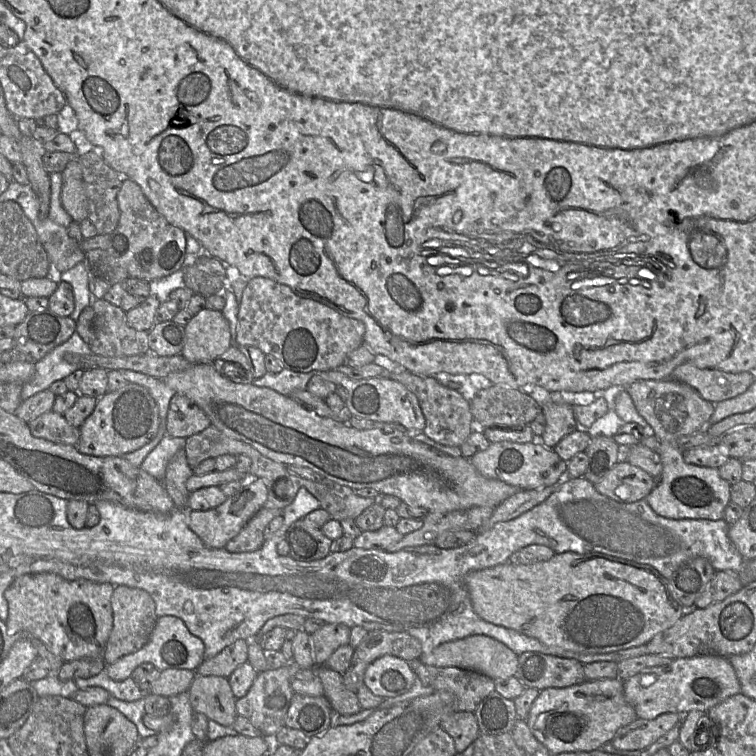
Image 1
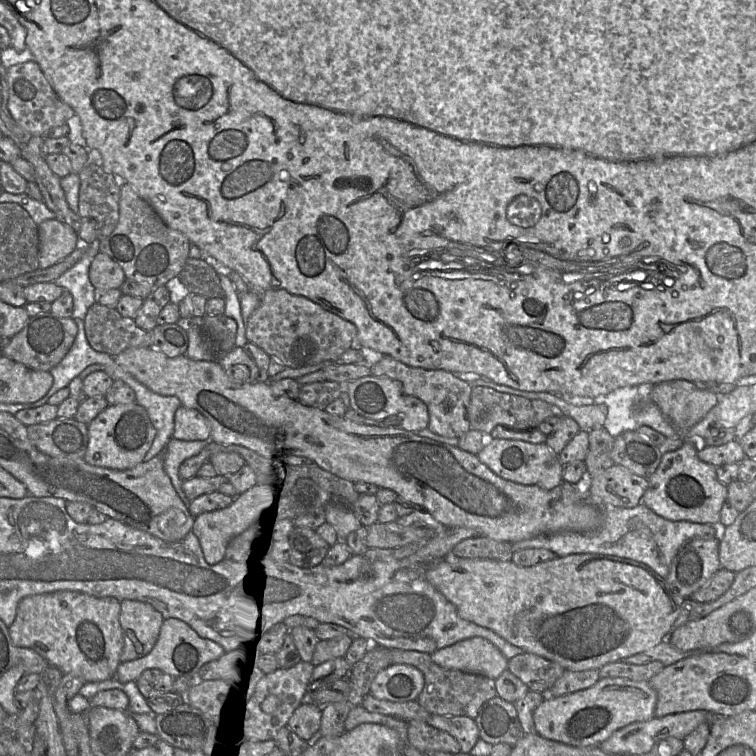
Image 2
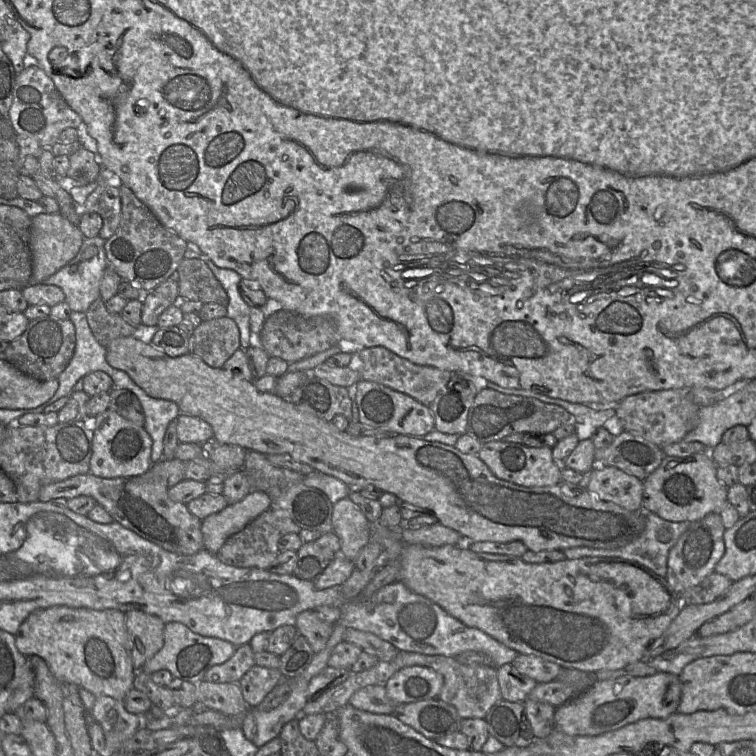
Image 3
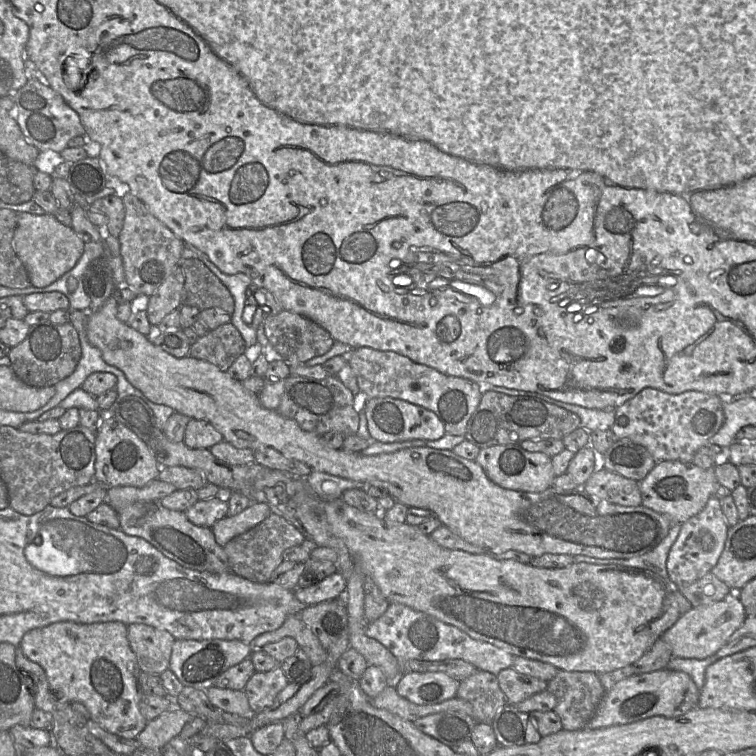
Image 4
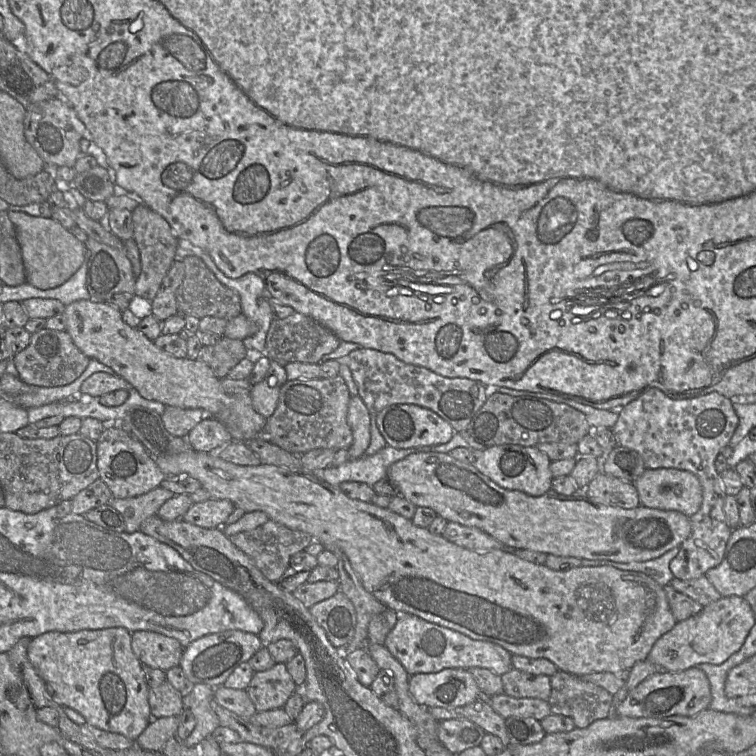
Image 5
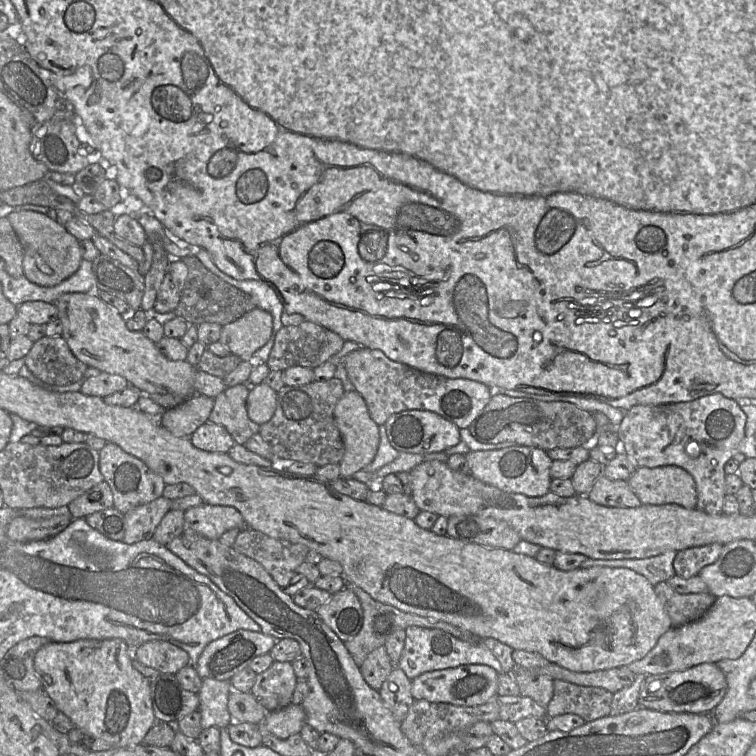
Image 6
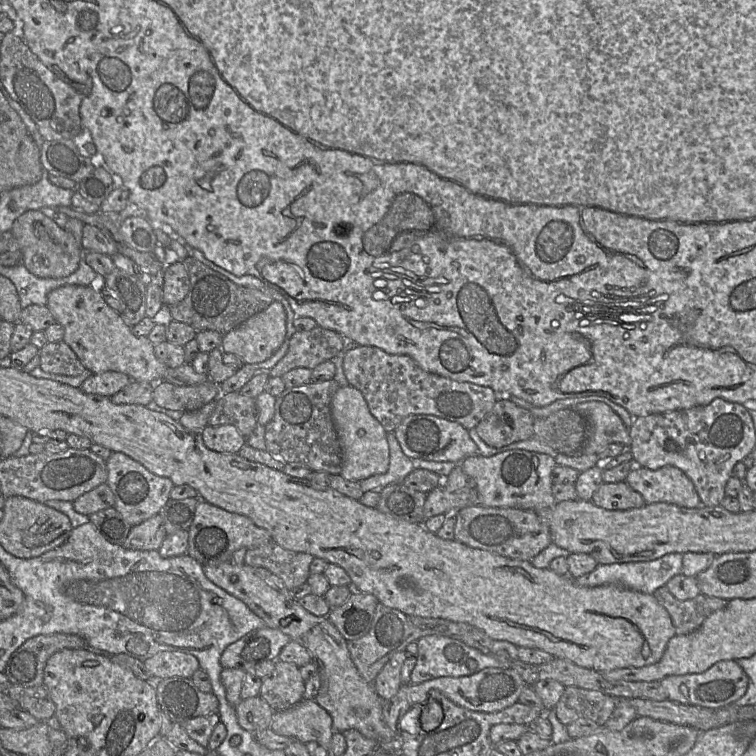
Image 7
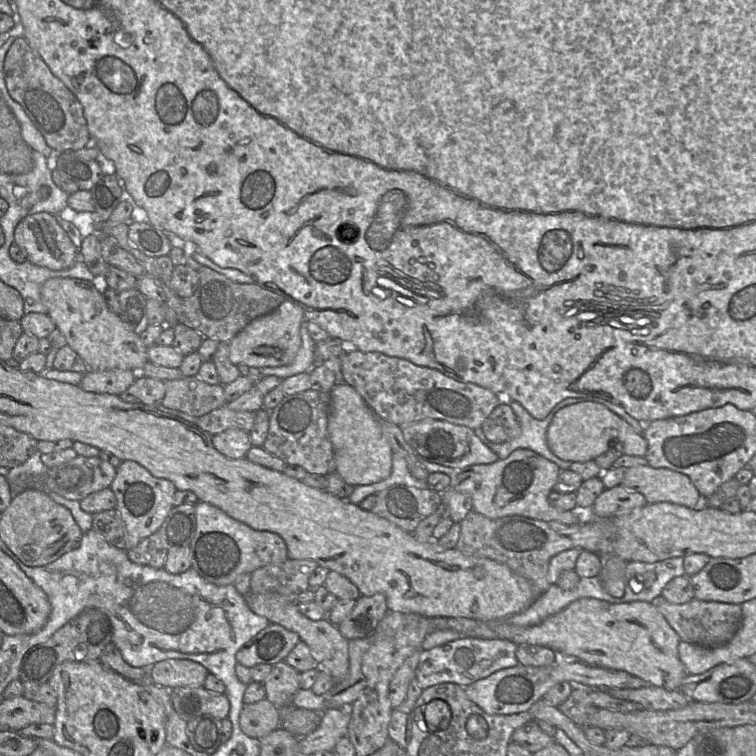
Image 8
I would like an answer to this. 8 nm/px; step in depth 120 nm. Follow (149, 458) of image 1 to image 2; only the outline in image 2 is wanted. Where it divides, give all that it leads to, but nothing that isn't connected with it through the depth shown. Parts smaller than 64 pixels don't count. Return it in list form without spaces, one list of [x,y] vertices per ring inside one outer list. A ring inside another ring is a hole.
[[[171,438],[165,450],[164,470],[181,500],[188,505],[189,500],[182,491],[183,480],[179,476],[179,467],[187,459],[197,455],[211,440],[178,440]]]

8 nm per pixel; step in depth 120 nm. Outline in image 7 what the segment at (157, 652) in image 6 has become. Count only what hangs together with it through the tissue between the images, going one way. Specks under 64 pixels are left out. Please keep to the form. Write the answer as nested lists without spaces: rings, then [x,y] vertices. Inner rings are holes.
[[[159,652],[143,663],[156,680],[170,677],[191,678],[200,669],[198,659],[184,652]]]

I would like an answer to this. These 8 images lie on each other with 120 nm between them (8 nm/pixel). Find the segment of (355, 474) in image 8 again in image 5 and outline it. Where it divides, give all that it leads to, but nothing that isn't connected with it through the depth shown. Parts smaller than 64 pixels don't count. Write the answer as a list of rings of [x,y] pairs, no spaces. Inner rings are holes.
[[[352,396],[347,422],[353,434],[353,443],[348,449],[349,459],[356,460],[365,455],[371,441],[371,414],[360,396]]]

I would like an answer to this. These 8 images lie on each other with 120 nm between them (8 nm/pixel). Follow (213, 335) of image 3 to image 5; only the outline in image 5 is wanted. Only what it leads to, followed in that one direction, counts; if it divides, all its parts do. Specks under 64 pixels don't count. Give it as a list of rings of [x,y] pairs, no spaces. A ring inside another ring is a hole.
[[[221,336],[214,345],[202,346],[196,360],[206,363],[219,379],[227,377],[230,370],[247,356],[242,340]]]

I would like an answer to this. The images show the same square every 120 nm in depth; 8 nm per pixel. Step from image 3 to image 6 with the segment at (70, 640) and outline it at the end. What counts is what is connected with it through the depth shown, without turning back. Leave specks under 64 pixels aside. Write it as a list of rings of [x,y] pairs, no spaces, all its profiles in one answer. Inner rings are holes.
[[[121,639],[50,641],[35,653],[34,668],[41,682],[41,689],[53,700],[57,710],[65,714],[75,728],[106,741],[111,748],[126,748],[143,743],[144,737],[156,723],[150,682],[133,667],[130,649]]]

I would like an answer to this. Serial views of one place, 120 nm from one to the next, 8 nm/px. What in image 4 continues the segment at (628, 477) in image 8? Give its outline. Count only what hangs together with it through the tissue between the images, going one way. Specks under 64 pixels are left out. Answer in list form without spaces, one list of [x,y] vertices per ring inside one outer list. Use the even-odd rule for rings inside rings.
[[[658,461],[648,475],[639,482],[642,505],[650,508],[673,523],[683,524],[696,516],[706,506],[708,500],[721,493],[714,468],[703,469],[695,464],[681,461]]]

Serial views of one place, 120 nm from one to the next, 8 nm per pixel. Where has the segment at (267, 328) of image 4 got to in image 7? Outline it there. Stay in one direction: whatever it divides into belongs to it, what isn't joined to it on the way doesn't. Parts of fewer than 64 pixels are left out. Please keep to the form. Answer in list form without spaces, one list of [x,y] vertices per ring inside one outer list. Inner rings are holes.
[[[316,326],[311,330],[296,331],[289,339],[286,354],[269,371],[269,377],[282,377],[295,368],[314,369],[322,362],[333,360],[345,347],[346,339],[338,332]]]

